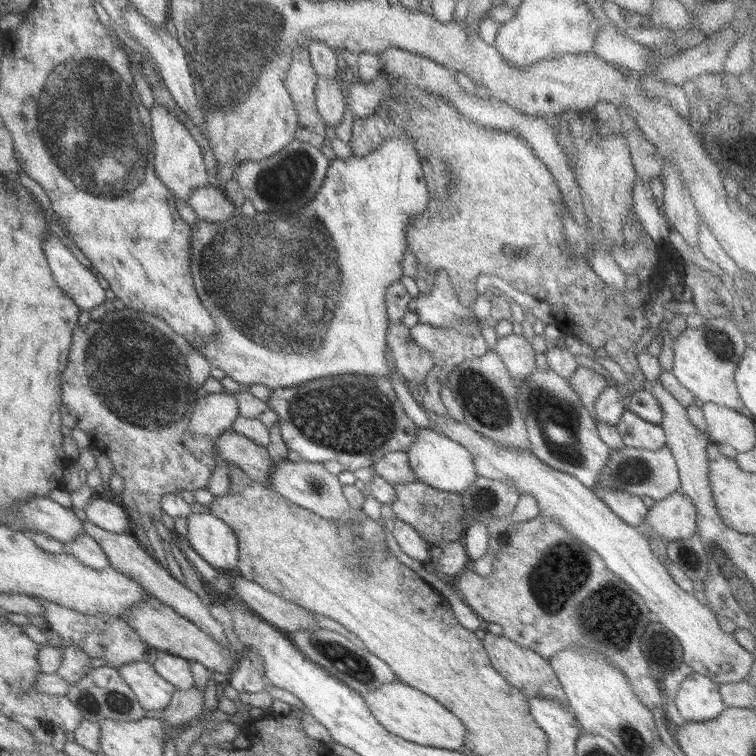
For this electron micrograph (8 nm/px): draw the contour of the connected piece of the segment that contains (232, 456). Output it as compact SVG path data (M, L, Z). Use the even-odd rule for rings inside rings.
M233 430L217 436L214 439L214 448L216 454L219 454L225 463L231 463L239 468L249 480L255 480L269 487L267 476L274 462L267 455L265 448Z

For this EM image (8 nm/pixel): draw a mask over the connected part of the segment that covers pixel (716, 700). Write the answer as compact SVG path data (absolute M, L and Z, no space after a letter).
M695 672L678 684L673 702L684 722L712 720L725 708L718 693L718 684Z

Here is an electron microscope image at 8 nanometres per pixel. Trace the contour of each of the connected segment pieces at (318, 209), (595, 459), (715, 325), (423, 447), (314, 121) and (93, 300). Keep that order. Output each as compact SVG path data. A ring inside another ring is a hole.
M391 137L389 140L377 146L366 156L349 157L347 159L335 159L328 165L325 177L307 205L289 211L289 214L281 211L259 212L252 218L236 215L222 222L199 221L190 228L189 238L189 270L193 276L195 290L203 302L203 307L209 312L215 323L215 336L199 344L197 350L203 355L212 368L218 368L227 376L239 384L263 384L270 389L289 388L315 380L325 376L341 376L341 374L353 374L353 376L369 376L369 378L389 378L391 376L387 367L385 350L387 344L385 335L388 317L385 310L385 289L399 280L401 276L401 257L407 250L405 244L405 230L413 216L420 216L429 202L429 194L421 171L417 154L413 149L409 138Z
M536 369L529 378L513 381L513 386L517 392L517 410L525 422L530 453L553 470L573 476L592 489L611 450L599 440L591 412L579 403L569 380L561 379L551 370Z
M722 315L715 319L707 319L697 328L686 326L672 343L670 374L678 384L703 403L718 404L738 413L744 410L735 388L733 374L746 344L742 333L728 317Z
M419 427L405 454L415 479L438 491L459 494L477 479L469 452L456 441L449 440L449 437L436 433L431 428Z
M301 47L293 49L283 82L298 119L294 139L320 149L326 136L325 125L316 112L314 103L316 78L309 64L307 50Z
M45 234L43 241L41 242L43 253L45 253L46 261L51 271L53 282L61 292L68 296L69 299L76 304L79 310L91 310L95 306L101 306L105 301L105 295L103 288L97 282L95 273L92 270L83 266L67 249L67 247L53 234Z

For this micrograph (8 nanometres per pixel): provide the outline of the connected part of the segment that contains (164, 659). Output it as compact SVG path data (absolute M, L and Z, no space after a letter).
M158 651L156 659L150 665L163 680L177 690L187 690L194 686L188 660Z

